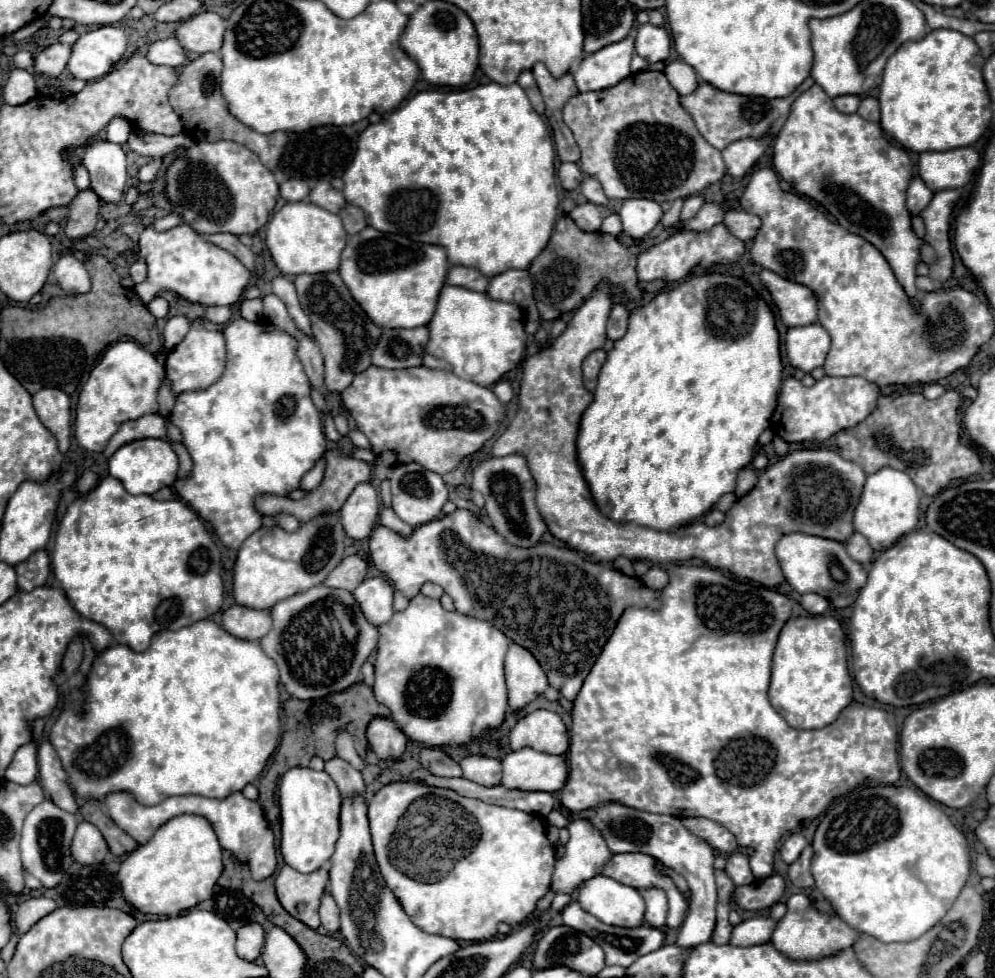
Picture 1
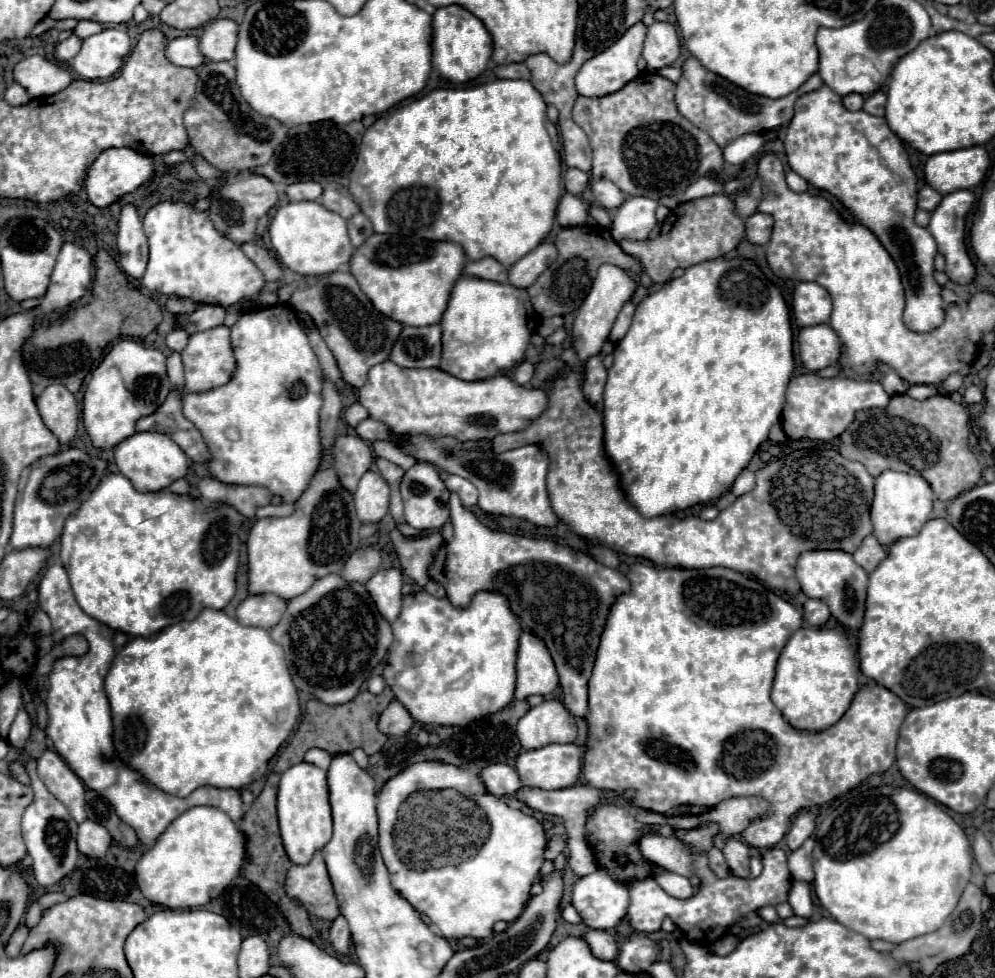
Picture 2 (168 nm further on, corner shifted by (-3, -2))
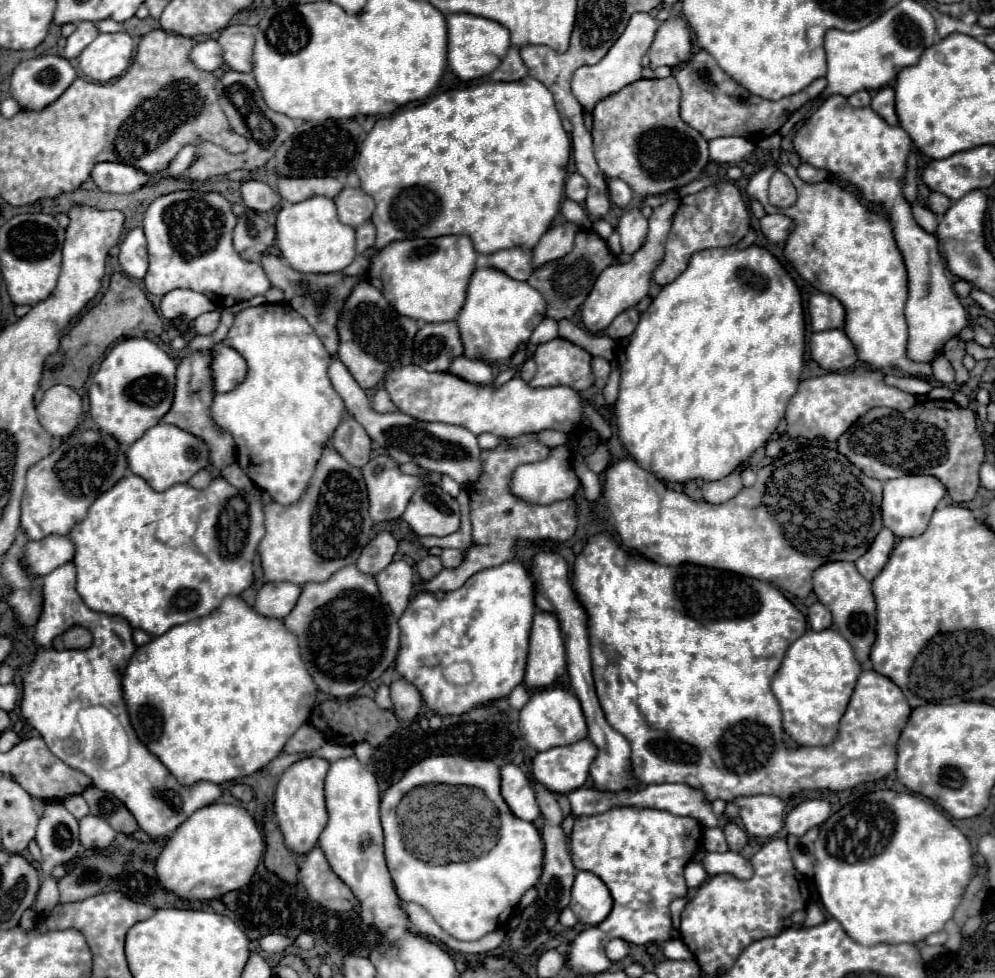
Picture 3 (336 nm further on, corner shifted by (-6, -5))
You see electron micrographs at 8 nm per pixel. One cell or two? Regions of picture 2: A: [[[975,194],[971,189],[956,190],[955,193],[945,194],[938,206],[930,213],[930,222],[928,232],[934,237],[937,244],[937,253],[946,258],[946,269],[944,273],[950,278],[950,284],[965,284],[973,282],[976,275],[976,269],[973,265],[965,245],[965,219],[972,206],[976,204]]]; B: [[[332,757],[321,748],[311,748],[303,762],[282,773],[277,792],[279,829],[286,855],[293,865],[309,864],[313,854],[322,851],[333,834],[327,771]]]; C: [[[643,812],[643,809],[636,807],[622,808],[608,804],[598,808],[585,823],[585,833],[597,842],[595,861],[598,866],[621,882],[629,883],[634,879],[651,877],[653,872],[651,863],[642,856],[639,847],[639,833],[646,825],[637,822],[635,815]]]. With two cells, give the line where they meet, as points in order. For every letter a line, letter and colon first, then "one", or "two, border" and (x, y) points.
A: one
B: two, border (304, 761), (316, 765), (327, 770)
C: one

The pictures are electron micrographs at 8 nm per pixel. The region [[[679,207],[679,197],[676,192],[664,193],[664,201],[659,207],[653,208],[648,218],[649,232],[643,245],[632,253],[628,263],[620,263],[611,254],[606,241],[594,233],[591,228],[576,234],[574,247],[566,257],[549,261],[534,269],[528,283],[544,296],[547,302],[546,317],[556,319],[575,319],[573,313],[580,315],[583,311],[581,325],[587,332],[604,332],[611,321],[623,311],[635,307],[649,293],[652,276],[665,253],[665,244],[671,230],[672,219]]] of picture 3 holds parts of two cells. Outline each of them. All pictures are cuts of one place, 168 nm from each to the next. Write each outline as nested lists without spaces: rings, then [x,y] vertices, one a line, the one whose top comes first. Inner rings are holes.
[[[676,192],[664,193],[664,201],[659,207],[653,208],[651,217],[648,218],[649,232],[647,232],[643,245],[632,253],[628,263],[616,262],[609,265],[601,274],[597,276],[597,280],[593,285],[587,300],[583,302],[580,315],[583,311],[583,322],[581,325],[586,328],[587,332],[599,333],[604,332],[611,321],[618,317],[623,311],[635,307],[649,293],[652,276],[655,268],[658,267],[665,253],[665,244],[671,230],[672,219],[679,207],[679,197]]]
[[[591,228],[576,234],[574,247],[566,257],[549,261],[534,269],[529,276],[528,283],[544,296],[547,302],[546,317],[556,319],[575,319],[573,313],[579,313],[583,302],[587,300],[597,276],[609,265],[617,262],[616,256],[611,254],[606,241],[594,233]]]

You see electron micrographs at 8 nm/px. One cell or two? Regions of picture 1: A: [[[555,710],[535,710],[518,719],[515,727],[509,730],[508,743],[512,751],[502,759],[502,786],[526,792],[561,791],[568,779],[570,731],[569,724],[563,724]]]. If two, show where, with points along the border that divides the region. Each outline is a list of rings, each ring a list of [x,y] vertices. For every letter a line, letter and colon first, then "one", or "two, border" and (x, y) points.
A: two, border (512, 751), (527, 746), (539, 751), (566, 755)

